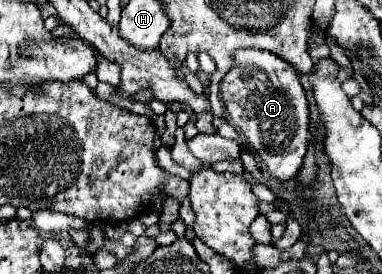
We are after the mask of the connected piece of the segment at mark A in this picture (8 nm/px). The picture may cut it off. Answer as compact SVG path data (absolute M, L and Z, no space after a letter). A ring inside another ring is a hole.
M244 49L232 55L232 67L220 85L220 97L226 105L228 123L252 143L252 153L266 163L272 177L292 179L302 167L310 131L308 101L298 73L272 51Z

